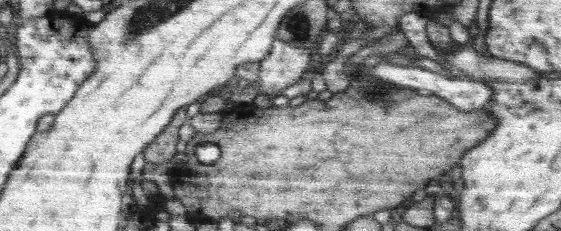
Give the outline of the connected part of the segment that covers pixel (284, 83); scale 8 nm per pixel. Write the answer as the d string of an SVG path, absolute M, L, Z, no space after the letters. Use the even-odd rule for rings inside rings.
M275 41L270 55L260 62L257 80L243 84L255 87L260 94L279 93L310 73L308 67L311 59L311 53L305 47Z

